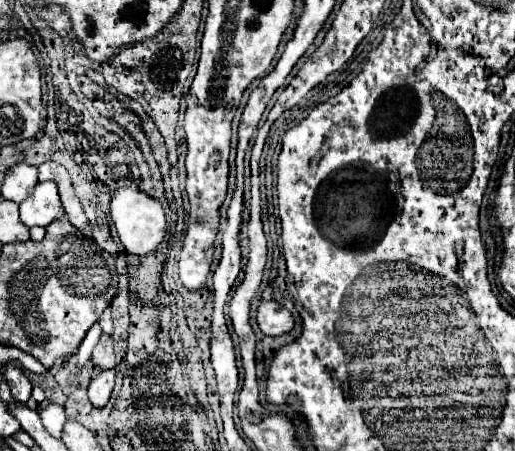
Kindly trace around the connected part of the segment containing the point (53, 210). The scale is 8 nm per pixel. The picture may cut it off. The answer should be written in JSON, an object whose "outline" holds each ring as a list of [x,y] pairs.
{"outline":[[[39,182],[33,194],[21,202],[21,220],[25,226],[47,226],[57,218],[63,218],[65,210],[59,198],[55,182]]]}

